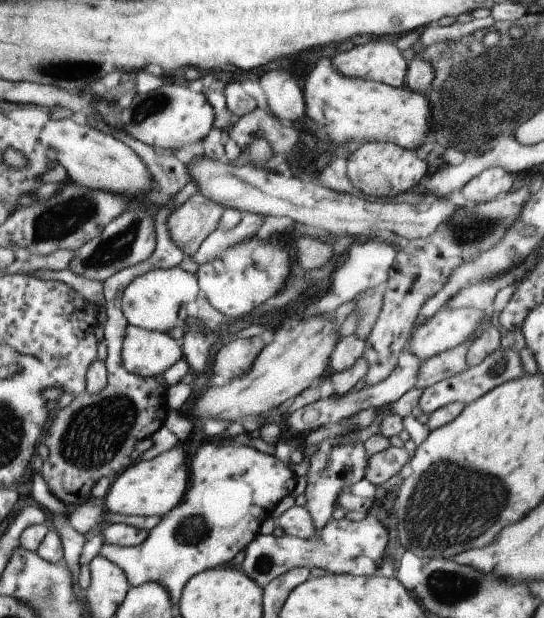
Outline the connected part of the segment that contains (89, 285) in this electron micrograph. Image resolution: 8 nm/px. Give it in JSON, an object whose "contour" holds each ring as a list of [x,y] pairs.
{"contour":[[[64,269],[60,271],[37,271],[34,272],[34,277],[41,278],[43,280],[54,280],[65,282],[70,285],[74,290],[82,294],[86,300],[93,302],[94,304],[105,307],[105,297],[104,297],[104,286],[103,282],[87,279],[82,276],[74,274],[69,269]]]}

